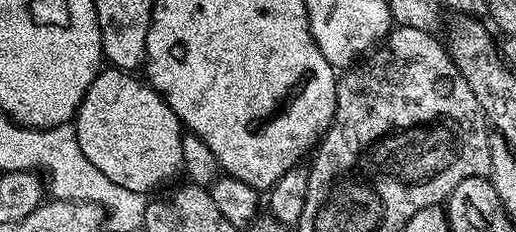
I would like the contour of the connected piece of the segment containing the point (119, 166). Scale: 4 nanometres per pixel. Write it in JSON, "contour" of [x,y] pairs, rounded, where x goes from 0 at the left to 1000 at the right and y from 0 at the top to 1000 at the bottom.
{"contour":[[[223,289],[196,297],[147,474],[143,539],[159,664],[182,724],[190,724],[202,759],[211,763],[215,789],[231,806],[281,841],[355,728],[351,586],[357,552],[343,491],[285,349],[250,306]]]}

